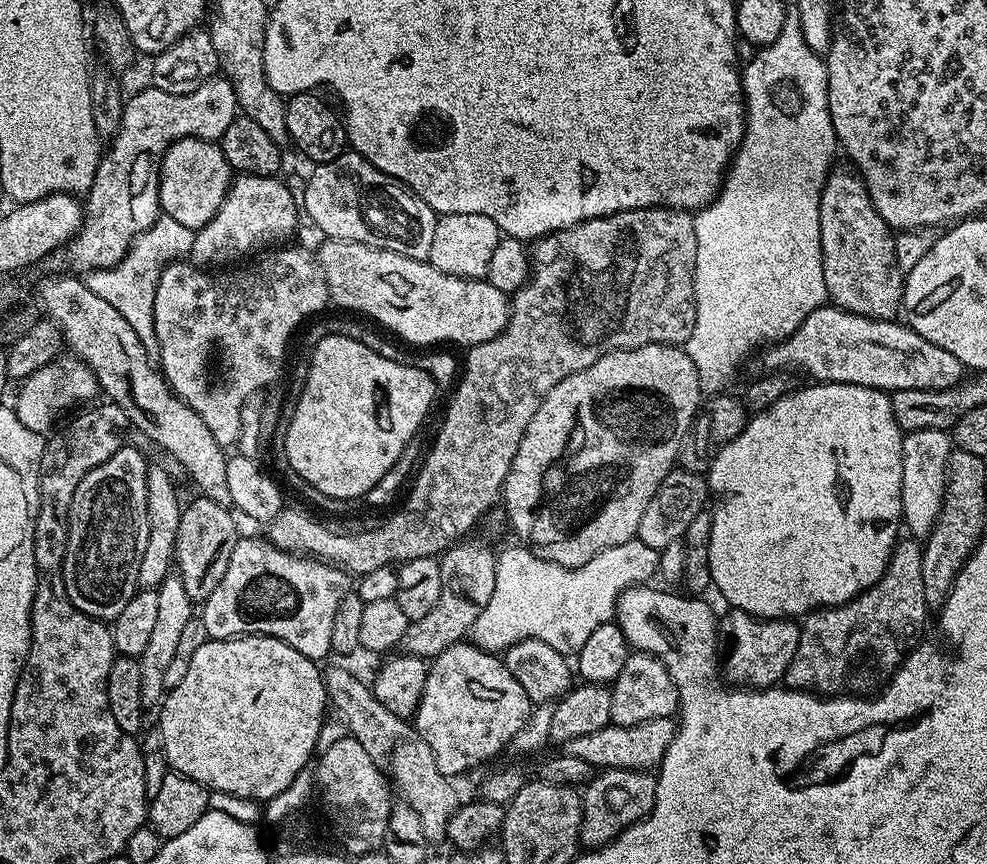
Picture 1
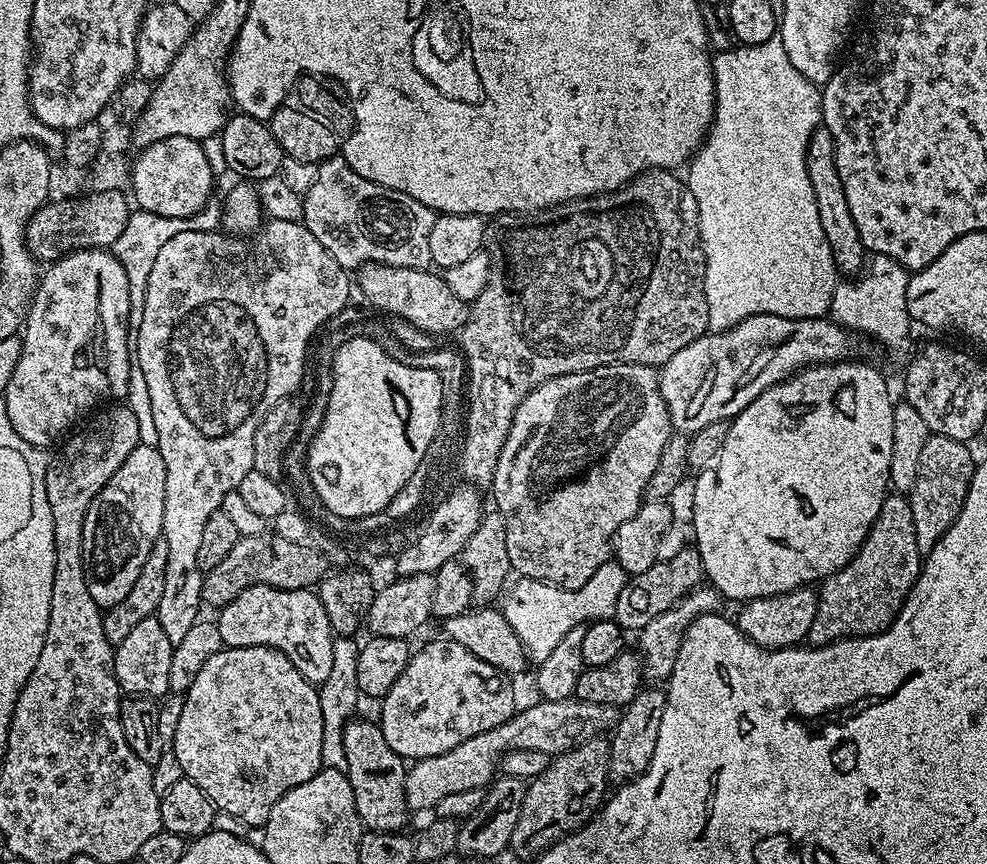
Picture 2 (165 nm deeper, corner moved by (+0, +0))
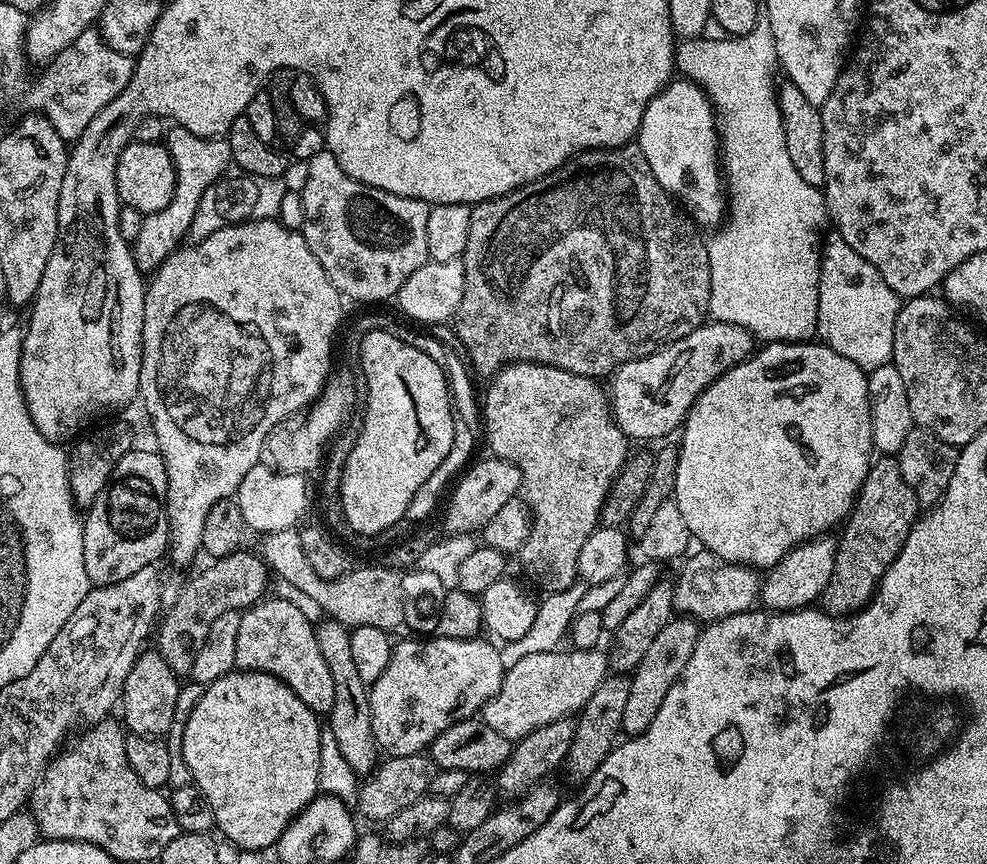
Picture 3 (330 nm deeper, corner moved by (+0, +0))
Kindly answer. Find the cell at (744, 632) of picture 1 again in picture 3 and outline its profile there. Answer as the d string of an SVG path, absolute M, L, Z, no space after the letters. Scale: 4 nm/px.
M825 534L790 549L774 567L767 569L760 586L759 603L774 612L796 612L815 605L824 595L830 574L834 574L836 546L837 541Z

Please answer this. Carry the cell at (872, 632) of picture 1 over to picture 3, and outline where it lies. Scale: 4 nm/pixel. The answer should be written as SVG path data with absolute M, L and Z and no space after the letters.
M881 455L873 459L866 482L843 525L844 533L838 536L834 574L830 574L830 582L822 597L823 611L831 616L851 616L871 600L886 570L898 558L921 508L914 490L910 490L906 478L902 478L895 456Z

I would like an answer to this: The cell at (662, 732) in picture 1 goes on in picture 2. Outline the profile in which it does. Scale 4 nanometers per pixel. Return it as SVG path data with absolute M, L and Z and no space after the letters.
M575 698L562 701L541 699L537 703L529 708L521 707L512 713L509 720L502 722L502 726L474 734L474 738L466 738L466 742L454 746L454 750L446 750L446 754L434 754L430 758L415 761L406 771L404 789L409 809L413 813L423 808L432 810L449 794L475 788L487 789L494 779L500 758L510 750L542 750L553 758L586 740L611 733L620 720L621 709L609 704Z

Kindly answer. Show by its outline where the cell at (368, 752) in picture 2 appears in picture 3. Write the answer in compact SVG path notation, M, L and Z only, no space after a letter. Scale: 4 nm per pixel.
M324 618L315 625L318 638L318 650L322 650L322 659L334 678L334 706L326 716L326 728L333 732L338 742L342 758L346 758L350 770L357 774L368 774L377 767L378 749L374 738L374 726L370 718L368 701L369 685L362 682L352 657L350 638L351 631L343 623L331 618Z

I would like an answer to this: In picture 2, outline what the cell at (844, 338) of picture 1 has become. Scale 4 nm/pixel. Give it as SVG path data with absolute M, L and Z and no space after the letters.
M774 314L751 316L724 332L709 331L690 342L690 346L678 350L678 354L674 354L674 358L670 358L659 369L660 393L666 402L673 429L680 434L691 434L702 430L702 426L710 426L710 422L731 421L732 417L746 410L746 406L750 406L750 402L754 402L758 394L762 394L770 386L781 384L783 380L795 376L804 368L811 368L813 364L834 364L849 359L851 339L853 337L848 329L841 328L831 318L789 318Z

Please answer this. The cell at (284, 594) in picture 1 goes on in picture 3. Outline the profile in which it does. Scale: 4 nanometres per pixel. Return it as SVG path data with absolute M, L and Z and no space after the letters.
M261 599L240 612L238 643L234 649L236 668L246 672L265 672L278 678L286 682L286 686L290 686L312 712L331 712L334 706L334 678L322 659L322 650L318 650L313 621L307 620L288 601L268 599Z

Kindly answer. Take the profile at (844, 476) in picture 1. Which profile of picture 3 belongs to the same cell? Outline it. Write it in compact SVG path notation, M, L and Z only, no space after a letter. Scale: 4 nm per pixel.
M768 342L757 347L742 363L723 372L713 384L706 386L704 393L693 402L679 436L674 501L682 512L683 521L689 527L691 539L707 551L713 552L719 560L727 560L730 564L747 564L748 567L757 570L767 570L774 567L790 549L797 548L806 540L831 533L831 528L835 524L840 526L847 521L874 459L868 377L864 369L850 362L850 358L842 358L838 350L823 342Z

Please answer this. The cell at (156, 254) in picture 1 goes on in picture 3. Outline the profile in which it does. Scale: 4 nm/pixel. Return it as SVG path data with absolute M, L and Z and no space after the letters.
M172 126L166 132L166 147L174 162L176 181L174 194L166 206L157 212L149 212L142 222L142 231L136 240L131 241L132 257L141 274L151 274L159 268L171 252L175 252L181 242L188 236L190 226L194 222L194 214L198 214L198 204L206 190L220 176L225 175L233 167L232 155L227 139L213 138L190 134L190 130Z

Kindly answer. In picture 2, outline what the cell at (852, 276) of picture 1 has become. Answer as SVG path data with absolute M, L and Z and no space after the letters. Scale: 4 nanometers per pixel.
M826 127L815 128L808 140L806 146L806 174L810 174L810 186L814 186L814 202L818 202L818 222L822 222L822 230L826 233L826 242L830 242L830 254L834 254L837 273L859 273L866 264L866 249L862 238L858 234L858 226L854 226L854 214L850 214L850 202L846 202L846 190L842 190L842 178L838 178L834 138Z

